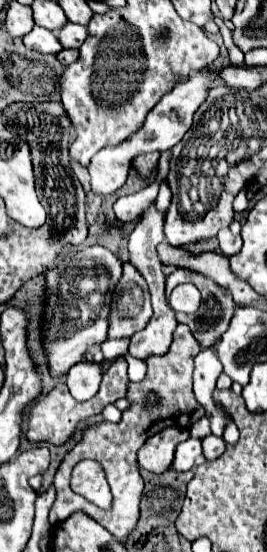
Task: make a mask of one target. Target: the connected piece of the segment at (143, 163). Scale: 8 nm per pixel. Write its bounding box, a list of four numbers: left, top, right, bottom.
[132,152,158,178]

